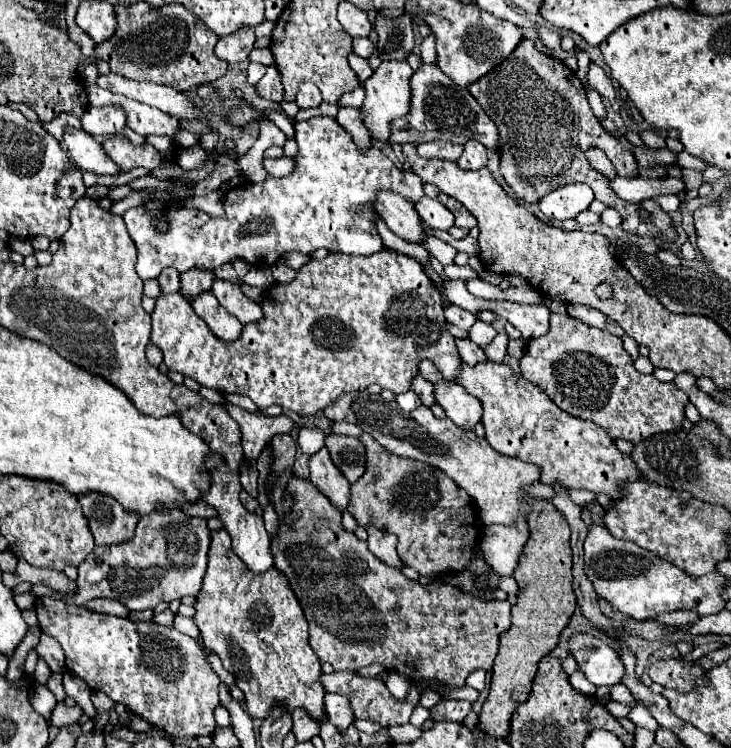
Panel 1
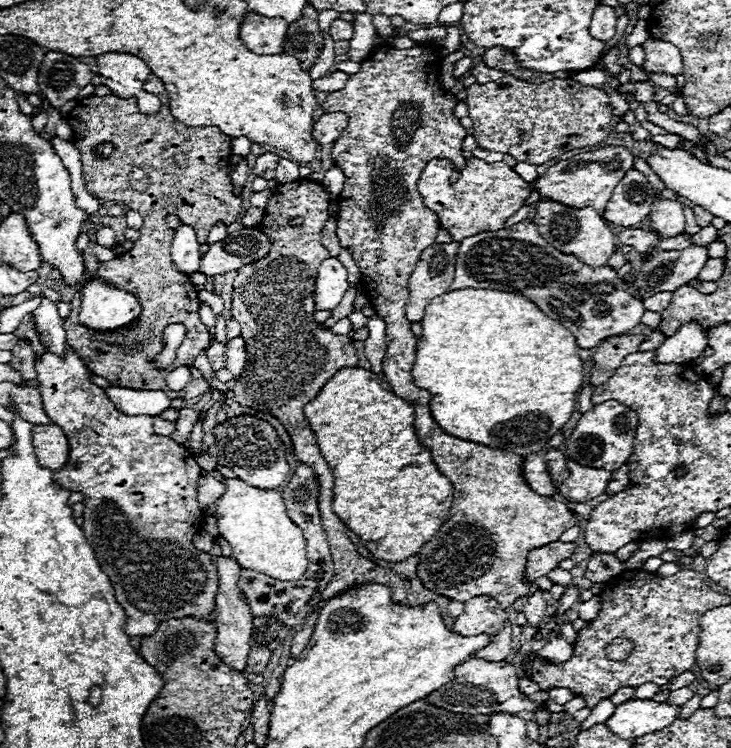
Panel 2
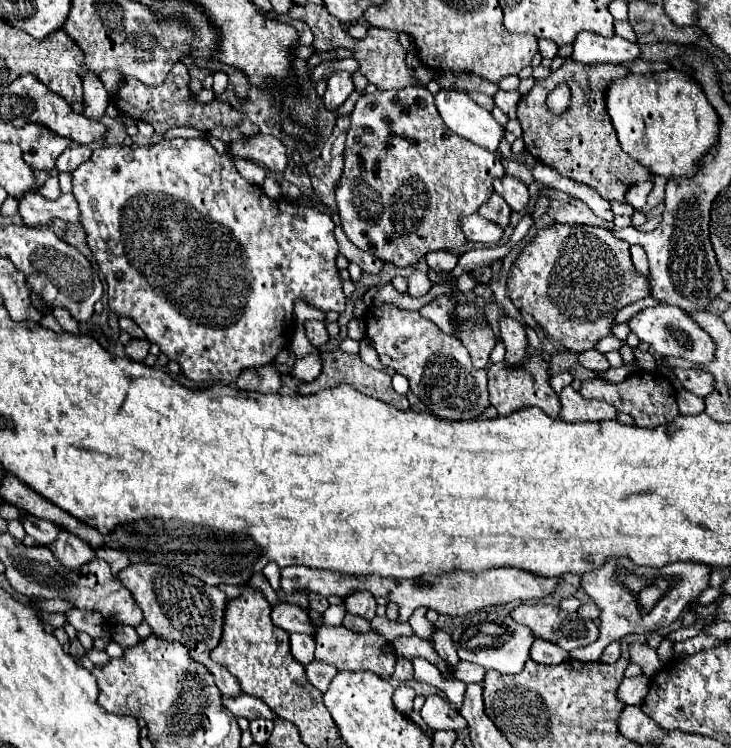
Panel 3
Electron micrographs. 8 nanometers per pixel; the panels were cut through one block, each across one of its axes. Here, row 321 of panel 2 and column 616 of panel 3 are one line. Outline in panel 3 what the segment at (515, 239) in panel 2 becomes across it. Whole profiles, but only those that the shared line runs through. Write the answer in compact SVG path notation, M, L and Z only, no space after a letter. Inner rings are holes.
M610 556L602 568L586 572L586 576L582 576L582 590L600 608L600 638L594 642L594 646L572 650L570 658L580 662L598 662L608 644L628 634L644 636L670 626L686 608L690 608L694 600L698 600L700 592L710 588L710 572L713 569L706 566L688 561L671 563L666 568L642 568L632 560L626 560L626 556ZM650 586L660 590L660 598L652 608L644 608L640 604L640 592Z

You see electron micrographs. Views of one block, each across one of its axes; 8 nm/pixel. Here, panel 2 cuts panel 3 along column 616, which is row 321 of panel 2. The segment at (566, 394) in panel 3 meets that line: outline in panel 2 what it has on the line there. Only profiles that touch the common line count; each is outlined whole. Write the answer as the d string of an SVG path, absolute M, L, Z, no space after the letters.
M458 242L432 244L422 252L414 272L408 276L410 300L406 304L406 316L410 322L422 320L428 302L444 294L452 284L458 246Z

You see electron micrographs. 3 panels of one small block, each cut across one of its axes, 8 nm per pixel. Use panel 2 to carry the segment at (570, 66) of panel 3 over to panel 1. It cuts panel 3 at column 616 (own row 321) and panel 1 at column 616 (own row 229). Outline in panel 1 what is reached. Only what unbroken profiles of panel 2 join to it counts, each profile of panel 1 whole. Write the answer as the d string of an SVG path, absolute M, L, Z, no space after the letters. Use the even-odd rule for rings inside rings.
M524 38L518 44L518 50L514 50L506 60L500 62L498 68L488 72L484 78L470 84L468 90L478 100L482 110L494 120L500 132L500 172L514 194L522 200L522 204L536 204L546 192L554 192L554 188L562 184L584 182L592 188L596 200L620 212L620 228L624 232L638 238L660 238L664 246L676 244L678 232L668 212L664 212L654 200L642 200L640 204L624 202L622 198L614 196L610 180L590 166L586 150L600 148L614 164L618 174L638 174L638 162L634 154L626 148L622 150L620 142L600 126L588 106L586 90L580 78L564 62L538 52L534 42ZM638 208L646 208L654 216L650 224L640 220Z

